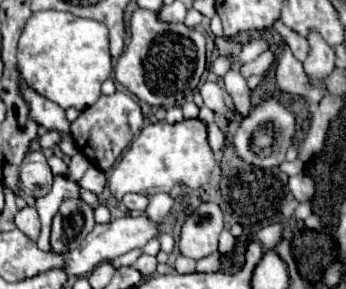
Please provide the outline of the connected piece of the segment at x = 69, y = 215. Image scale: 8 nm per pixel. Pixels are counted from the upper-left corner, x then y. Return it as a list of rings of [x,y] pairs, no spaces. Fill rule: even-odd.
[[[65,200],[51,226],[51,250],[63,254],[73,250],[91,232],[93,208],[83,200]]]

